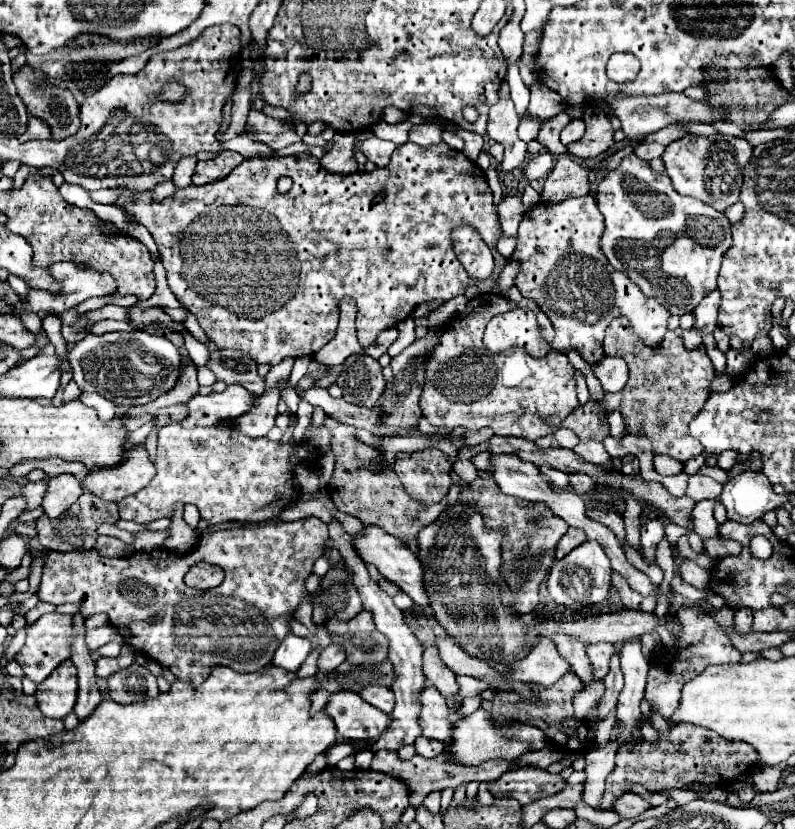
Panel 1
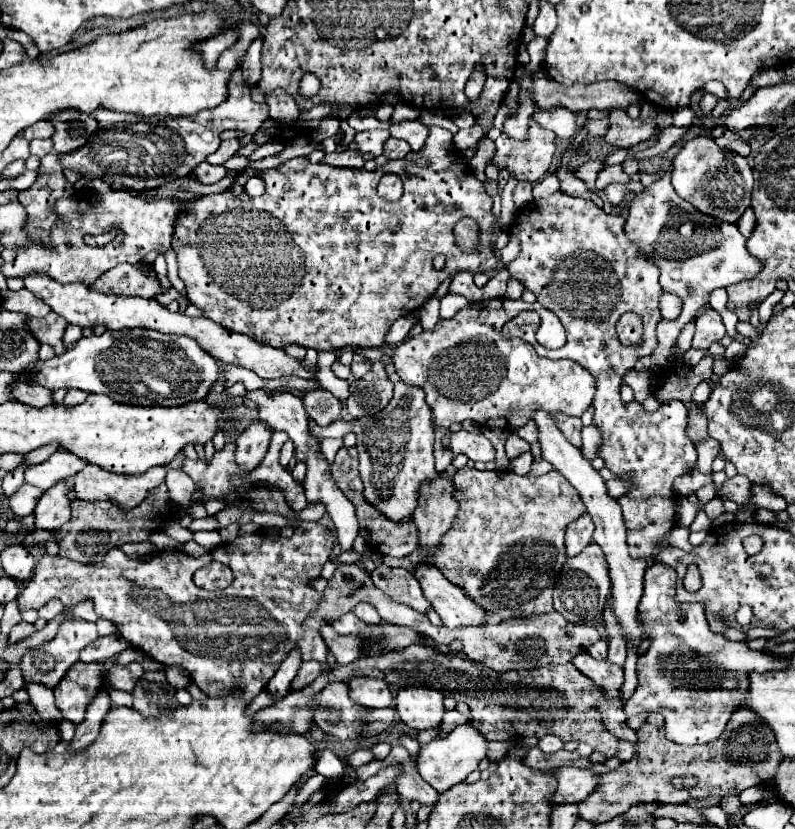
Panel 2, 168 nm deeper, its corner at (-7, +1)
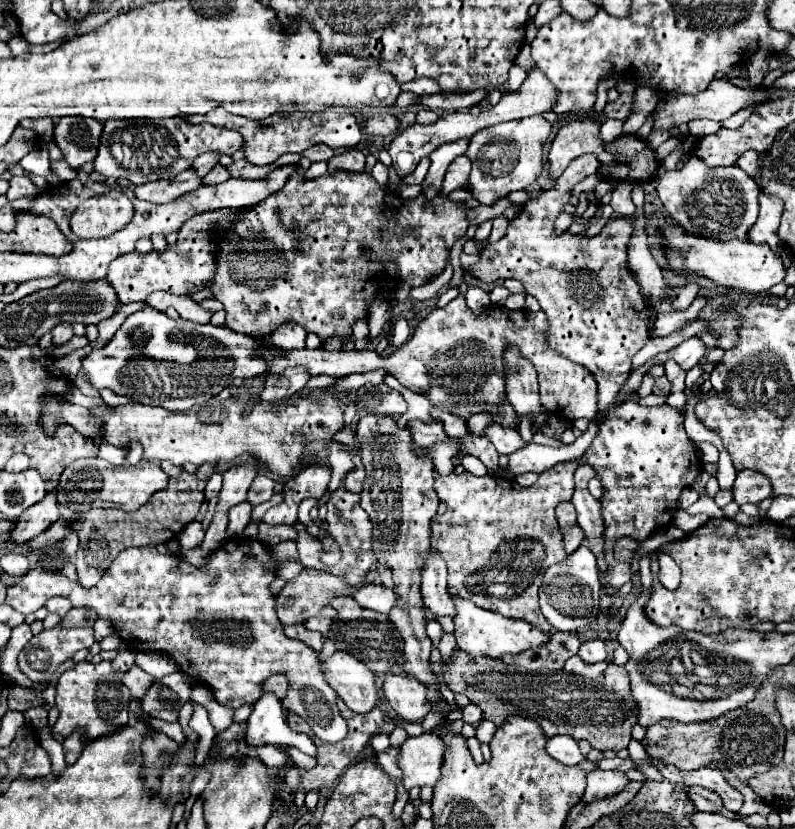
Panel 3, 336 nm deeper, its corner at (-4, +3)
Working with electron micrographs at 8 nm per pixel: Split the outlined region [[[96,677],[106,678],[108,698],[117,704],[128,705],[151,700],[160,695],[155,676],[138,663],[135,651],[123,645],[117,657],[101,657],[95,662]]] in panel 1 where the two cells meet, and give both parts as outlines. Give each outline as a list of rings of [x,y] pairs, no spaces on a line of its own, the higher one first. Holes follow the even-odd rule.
[[[123,645],[117,657],[101,657],[95,662],[96,677],[108,679],[115,672],[121,672],[135,663],[135,651],[129,645]]]
[[[138,663],[121,672],[115,672],[107,679],[108,698],[117,704],[128,705],[151,700],[160,695],[155,676]]]

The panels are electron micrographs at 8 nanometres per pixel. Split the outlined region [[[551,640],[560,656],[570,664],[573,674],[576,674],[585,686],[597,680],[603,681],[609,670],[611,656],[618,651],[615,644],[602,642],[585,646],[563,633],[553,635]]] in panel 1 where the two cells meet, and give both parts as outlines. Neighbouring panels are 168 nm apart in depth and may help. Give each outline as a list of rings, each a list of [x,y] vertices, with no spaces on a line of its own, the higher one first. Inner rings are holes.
[[[563,633],[553,635],[551,640],[555,643],[560,656],[570,664],[573,674],[576,674],[585,686],[595,682],[593,667],[591,666],[585,644],[565,636]]]
[[[602,642],[589,645],[586,650],[593,667],[595,681],[603,681],[604,675],[609,670],[611,656],[617,653],[618,648],[615,647],[615,644]]]

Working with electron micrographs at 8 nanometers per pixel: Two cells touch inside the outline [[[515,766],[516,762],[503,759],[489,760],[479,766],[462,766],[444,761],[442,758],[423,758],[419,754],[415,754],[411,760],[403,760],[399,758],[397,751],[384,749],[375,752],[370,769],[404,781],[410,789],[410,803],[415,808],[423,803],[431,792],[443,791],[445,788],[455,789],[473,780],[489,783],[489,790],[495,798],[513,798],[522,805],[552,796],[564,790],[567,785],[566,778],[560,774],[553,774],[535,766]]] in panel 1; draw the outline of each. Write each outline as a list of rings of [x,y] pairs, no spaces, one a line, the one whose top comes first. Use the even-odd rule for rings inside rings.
[[[387,749],[375,752],[370,769],[374,772],[381,772],[386,775],[400,779],[410,789],[410,803],[415,808],[426,799],[426,796],[434,791],[443,791],[445,788],[453,788],[469,782],[491,782],[499,778],[508,769],[515,769],[516,762],[503,759],[494,759],[484,762],[479,766],[462,766],[456,763],[442,760],[442,758],[423,758],[415,754],[411,760],[403,760],[398,756],[397,751]]]
[[[524,766],[508,769],[488,785],[495,798],[513,798],[525,805],[564,790],[567,781],[560,774],[535,766]]]

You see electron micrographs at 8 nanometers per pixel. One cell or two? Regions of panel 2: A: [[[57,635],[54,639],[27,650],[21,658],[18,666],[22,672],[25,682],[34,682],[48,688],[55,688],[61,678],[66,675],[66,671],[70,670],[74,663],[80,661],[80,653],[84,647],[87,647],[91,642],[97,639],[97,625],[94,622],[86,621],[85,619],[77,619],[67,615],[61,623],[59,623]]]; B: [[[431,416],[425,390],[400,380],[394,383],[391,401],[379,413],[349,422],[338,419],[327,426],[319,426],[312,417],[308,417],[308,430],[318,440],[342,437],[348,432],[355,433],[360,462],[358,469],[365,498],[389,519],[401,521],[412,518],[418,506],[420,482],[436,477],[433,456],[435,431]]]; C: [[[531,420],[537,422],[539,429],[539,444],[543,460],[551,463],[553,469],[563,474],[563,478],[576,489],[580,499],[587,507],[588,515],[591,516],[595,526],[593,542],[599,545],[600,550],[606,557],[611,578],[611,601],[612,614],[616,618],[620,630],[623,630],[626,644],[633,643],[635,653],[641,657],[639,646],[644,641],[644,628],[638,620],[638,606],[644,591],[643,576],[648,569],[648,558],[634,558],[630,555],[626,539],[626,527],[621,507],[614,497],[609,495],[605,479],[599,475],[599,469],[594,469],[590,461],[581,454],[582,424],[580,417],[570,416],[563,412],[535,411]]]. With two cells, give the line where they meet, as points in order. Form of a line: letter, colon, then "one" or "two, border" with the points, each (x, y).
A: one
B: one
C: two, border (549, 413), (549, 416), (555, 422), (556, 428), (572, 444), (579, 448)

